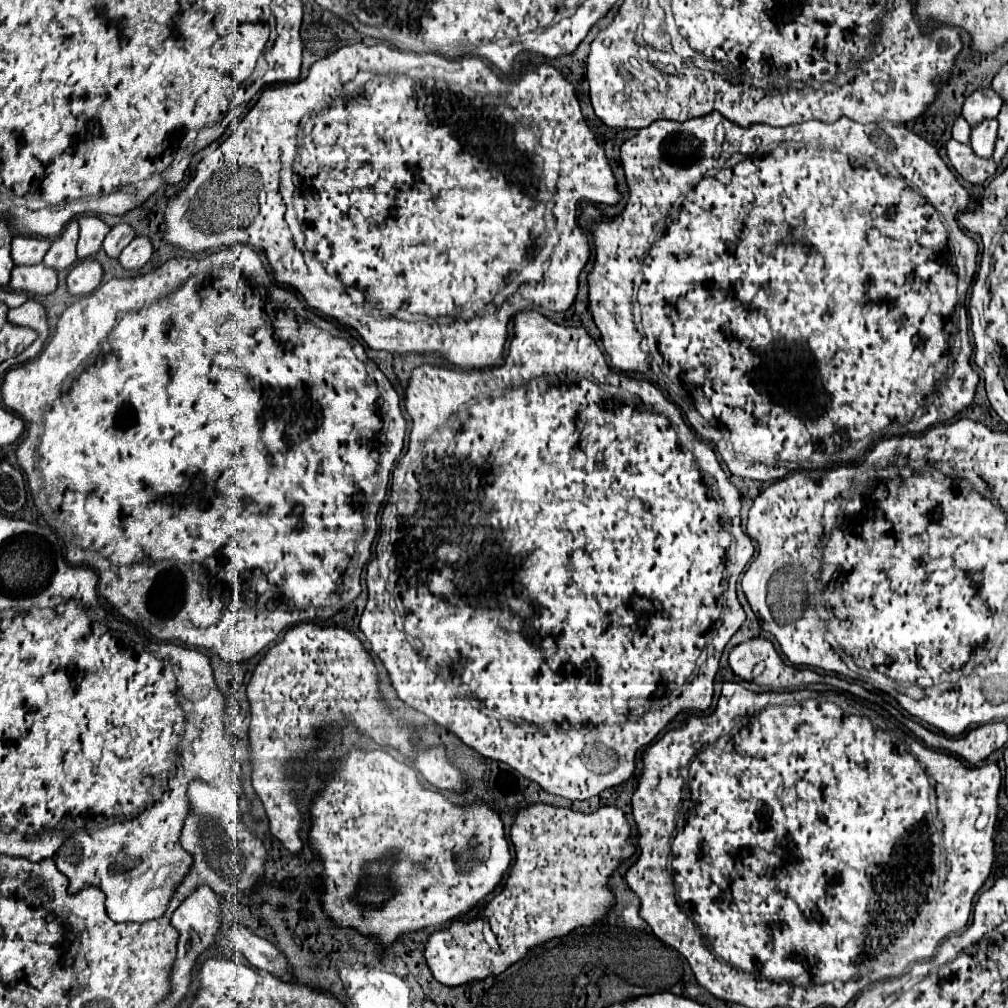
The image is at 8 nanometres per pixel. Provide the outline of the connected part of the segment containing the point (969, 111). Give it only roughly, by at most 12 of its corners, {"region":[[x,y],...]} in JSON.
{"region":[[992,89],[966,99],[962,117],[970,127],[996,119],[1002,99]]}

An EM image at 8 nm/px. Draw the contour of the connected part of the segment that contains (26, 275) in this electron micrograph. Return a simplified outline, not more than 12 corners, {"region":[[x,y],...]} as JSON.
{"region":[[46,265],[14,267],[10,287],[28,295],[56,291]]}

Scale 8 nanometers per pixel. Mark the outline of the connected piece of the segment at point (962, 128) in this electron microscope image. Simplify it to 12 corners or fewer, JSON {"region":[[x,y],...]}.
{"region":[[962,117],[952,127],[952,137],[970,143],[970,127]]}

